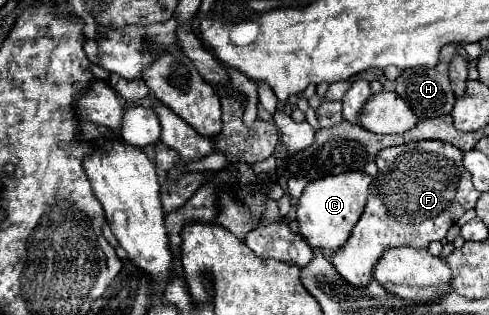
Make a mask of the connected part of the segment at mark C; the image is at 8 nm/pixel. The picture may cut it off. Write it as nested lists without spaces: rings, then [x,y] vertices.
[[[348,171],[342,175],[320,177],[306,185],[306,189],[302,191],[302,197],[298,201],[296,215],[298,215],[300,233],[308,241],[310,247],[320,249],[324,255],[332,255],[346,243],[352,227],[358,223],[358,219],[366,207],[370,181],[372,181],[372,177],[366,175],[364,171]]]

